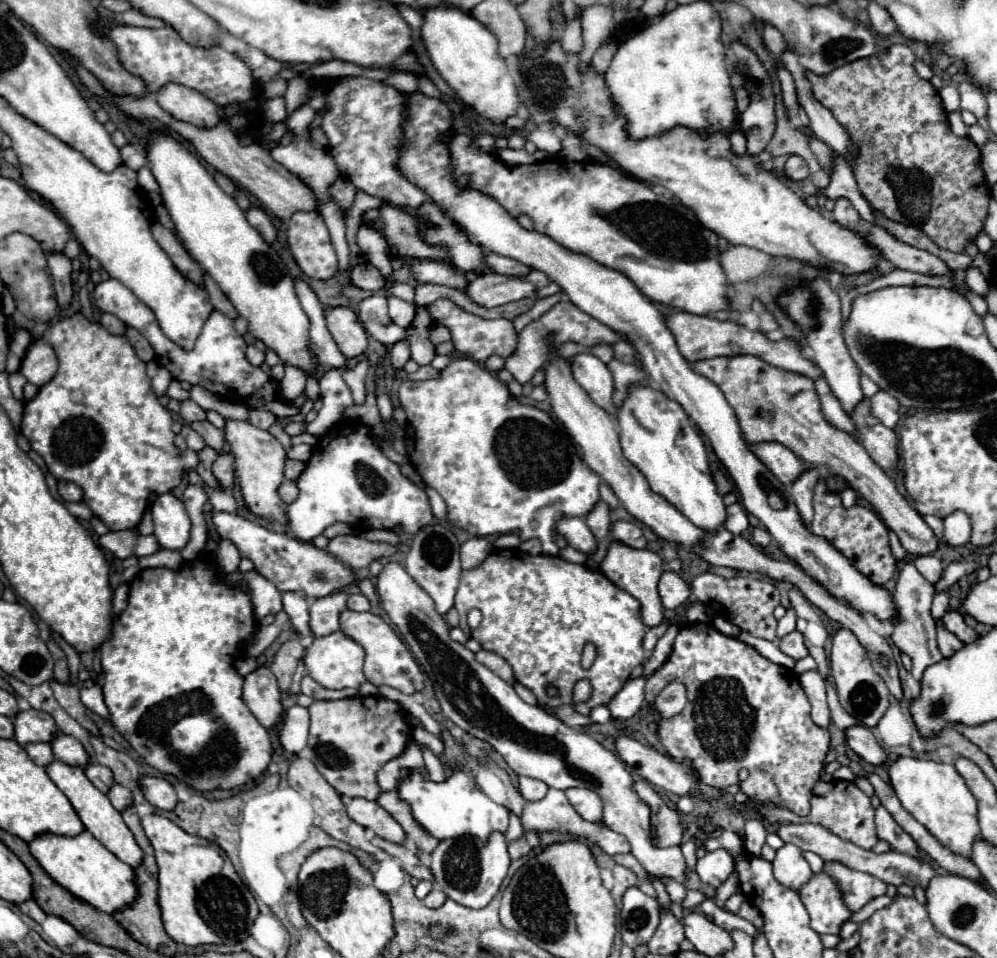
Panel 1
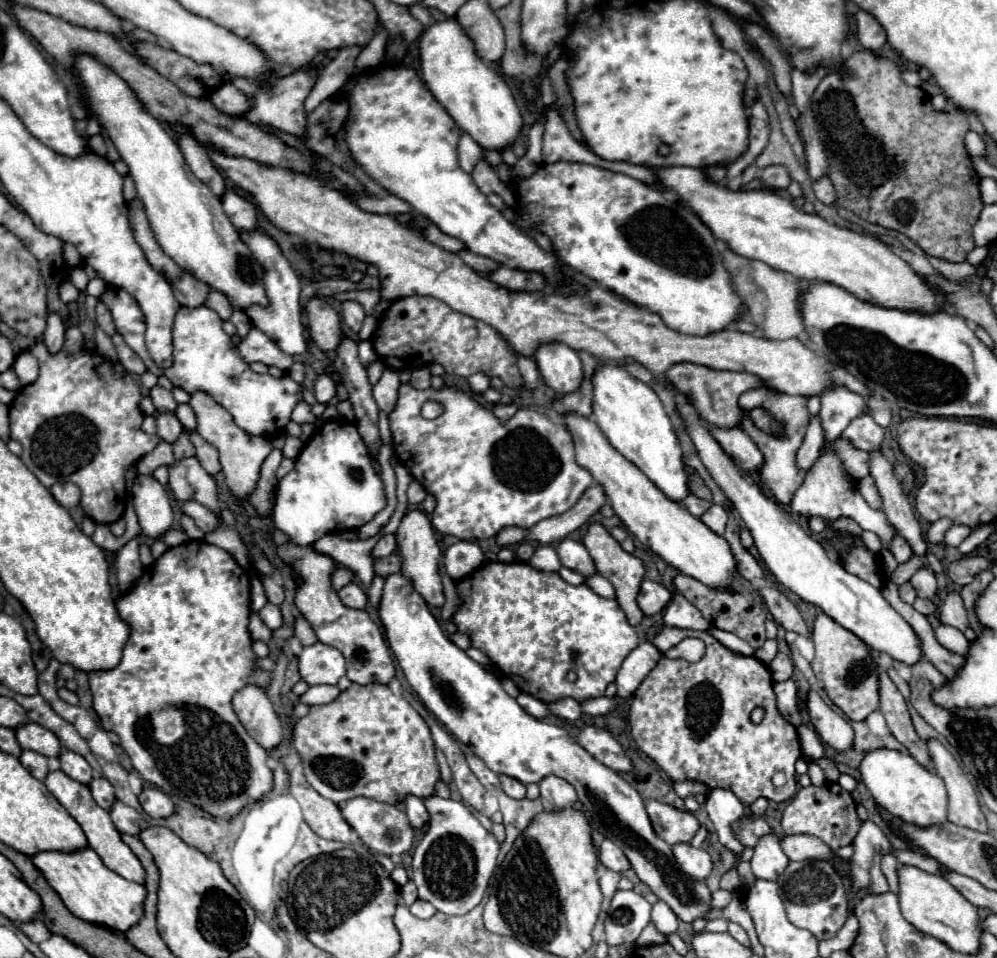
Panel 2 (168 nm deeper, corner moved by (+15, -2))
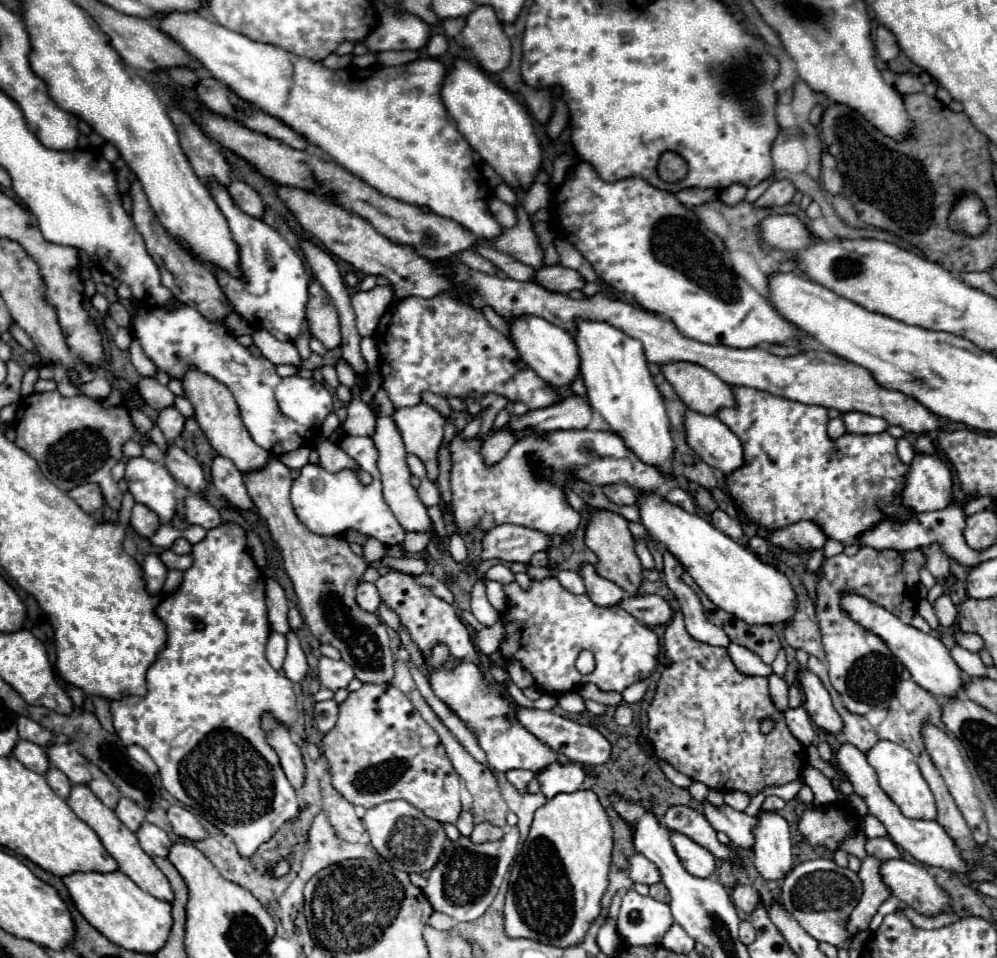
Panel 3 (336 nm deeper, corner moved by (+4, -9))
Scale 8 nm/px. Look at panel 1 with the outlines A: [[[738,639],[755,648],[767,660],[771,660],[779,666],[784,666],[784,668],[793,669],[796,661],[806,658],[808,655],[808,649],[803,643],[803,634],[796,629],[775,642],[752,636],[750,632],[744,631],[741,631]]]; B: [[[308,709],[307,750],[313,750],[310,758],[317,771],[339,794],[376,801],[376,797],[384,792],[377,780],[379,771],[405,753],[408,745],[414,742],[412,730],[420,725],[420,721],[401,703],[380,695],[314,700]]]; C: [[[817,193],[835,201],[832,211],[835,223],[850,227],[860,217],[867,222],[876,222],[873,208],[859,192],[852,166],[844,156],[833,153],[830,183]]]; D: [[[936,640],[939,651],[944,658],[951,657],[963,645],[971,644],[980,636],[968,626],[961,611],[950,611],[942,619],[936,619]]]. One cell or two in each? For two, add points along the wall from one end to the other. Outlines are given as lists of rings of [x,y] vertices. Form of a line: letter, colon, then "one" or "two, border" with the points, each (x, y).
A: two, border (775, 642), (781, 651), (795, 661)
B: one
C: two, border (834, 200), (837, 197), (846, 197), (860, 216)
D: two, border (941, 620), (941, 623), (964, 644)

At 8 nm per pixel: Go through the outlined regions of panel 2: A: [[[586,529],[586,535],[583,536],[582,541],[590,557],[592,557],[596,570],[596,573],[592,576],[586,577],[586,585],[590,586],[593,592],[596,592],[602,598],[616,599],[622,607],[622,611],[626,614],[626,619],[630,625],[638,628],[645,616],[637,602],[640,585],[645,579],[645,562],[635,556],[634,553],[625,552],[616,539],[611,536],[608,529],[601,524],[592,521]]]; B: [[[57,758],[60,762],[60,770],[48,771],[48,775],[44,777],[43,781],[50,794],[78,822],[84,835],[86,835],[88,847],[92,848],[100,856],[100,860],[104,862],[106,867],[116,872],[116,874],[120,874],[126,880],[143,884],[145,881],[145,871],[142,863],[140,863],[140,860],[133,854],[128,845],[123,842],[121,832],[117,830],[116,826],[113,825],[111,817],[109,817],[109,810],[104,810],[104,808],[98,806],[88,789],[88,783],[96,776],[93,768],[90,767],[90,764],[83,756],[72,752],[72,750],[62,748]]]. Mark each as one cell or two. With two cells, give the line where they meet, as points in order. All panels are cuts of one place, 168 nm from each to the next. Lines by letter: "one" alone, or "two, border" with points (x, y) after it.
A: two, border (596, 573), (603, 575), (611, 583), (615, 598)
B: two, border (60, 770), (73, 778), (86, 785)

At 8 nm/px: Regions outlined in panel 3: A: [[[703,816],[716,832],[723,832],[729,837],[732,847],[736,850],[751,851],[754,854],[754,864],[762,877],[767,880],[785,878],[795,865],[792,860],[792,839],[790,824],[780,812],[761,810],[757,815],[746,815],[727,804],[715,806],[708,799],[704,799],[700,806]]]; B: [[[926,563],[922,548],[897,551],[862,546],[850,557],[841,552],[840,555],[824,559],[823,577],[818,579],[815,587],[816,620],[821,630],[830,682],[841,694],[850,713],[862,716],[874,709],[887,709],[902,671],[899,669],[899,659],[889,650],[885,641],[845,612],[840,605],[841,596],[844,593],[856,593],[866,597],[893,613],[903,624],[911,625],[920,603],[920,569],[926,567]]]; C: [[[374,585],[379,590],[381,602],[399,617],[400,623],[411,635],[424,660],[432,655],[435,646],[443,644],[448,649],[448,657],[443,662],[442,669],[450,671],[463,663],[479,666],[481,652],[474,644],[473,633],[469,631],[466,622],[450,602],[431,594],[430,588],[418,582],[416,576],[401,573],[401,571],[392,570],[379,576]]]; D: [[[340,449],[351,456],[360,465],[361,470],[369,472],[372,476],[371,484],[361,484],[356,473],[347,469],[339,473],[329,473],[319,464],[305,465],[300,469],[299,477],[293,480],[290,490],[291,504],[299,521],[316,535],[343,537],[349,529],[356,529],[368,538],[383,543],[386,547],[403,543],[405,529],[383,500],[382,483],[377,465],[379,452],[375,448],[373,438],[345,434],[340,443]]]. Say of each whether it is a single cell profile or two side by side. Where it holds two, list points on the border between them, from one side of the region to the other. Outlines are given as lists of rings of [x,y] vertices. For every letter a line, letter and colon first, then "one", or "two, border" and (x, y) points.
A: two, border (754, 816), (755, 823), (751, 830), (751, 836), (754, 841), (751, 850)
B: one
C: one
D: one

